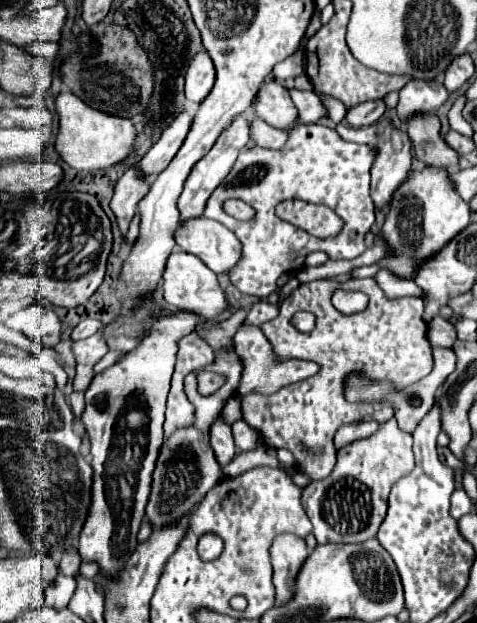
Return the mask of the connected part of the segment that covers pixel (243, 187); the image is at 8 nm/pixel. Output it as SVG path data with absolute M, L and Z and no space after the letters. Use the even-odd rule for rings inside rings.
M320 123L290 127L288 141L282 149L266 149L266 147L252 145L252 147L240 151L240 155L234 163L234 169L230 171L230 177L226 177L226 181L222 181L216 187L216 191L210 195L206 209L204 209L204 217L220 221L222 225L226 225L242 243L242 257L240 257L238 265L234 265L234 269L228 271L230 283L238 291L242 291L244 295L268 297L276 289L276 279L282 273L290 273L290 271L296 273L296 271L304 269L304 259L310 251L320 249L330 259L356 259L358 255L362 255L364 253L364 233L374 223L374 203L370 199L370 165L372 165L372 161L374 161L374 153L370 151L368 145L344 141L336 133L336 129L320 125ZM226 199L242 199L244 203L252 205L256 209L256 219L254 221L232 219L222 209L222 203ZM284 199L304 199L310 203L322 203L330 209L336 209L336 213L344 219L344 231L336 237L330 237L330 239L312 237L304 229L298 229L298 227L294 227L294 225L290 225L290 223L286 223L274 215L278 201L284 201Z

